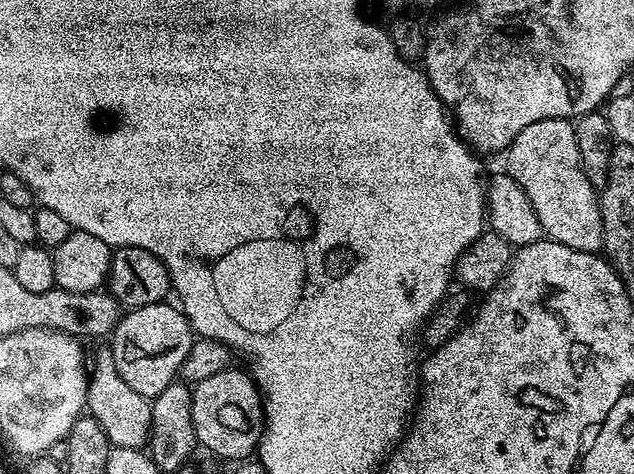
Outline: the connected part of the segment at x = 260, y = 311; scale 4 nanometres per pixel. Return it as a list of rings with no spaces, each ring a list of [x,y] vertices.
[[[263,241],[237,249],[215,269],[219,297],[227,311],[249,329],[277,325],[293,307],[303,275],[303,261],[297,249],[283,241]]]

